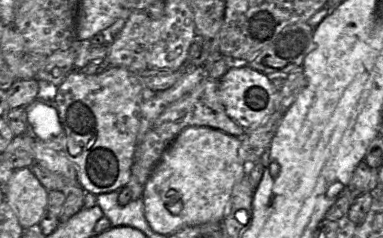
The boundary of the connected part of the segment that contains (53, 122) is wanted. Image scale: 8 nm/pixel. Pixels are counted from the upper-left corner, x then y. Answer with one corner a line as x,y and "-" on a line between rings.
36,99
27,108
29,123
34,132
48,140
62,133
62,125
54,101

